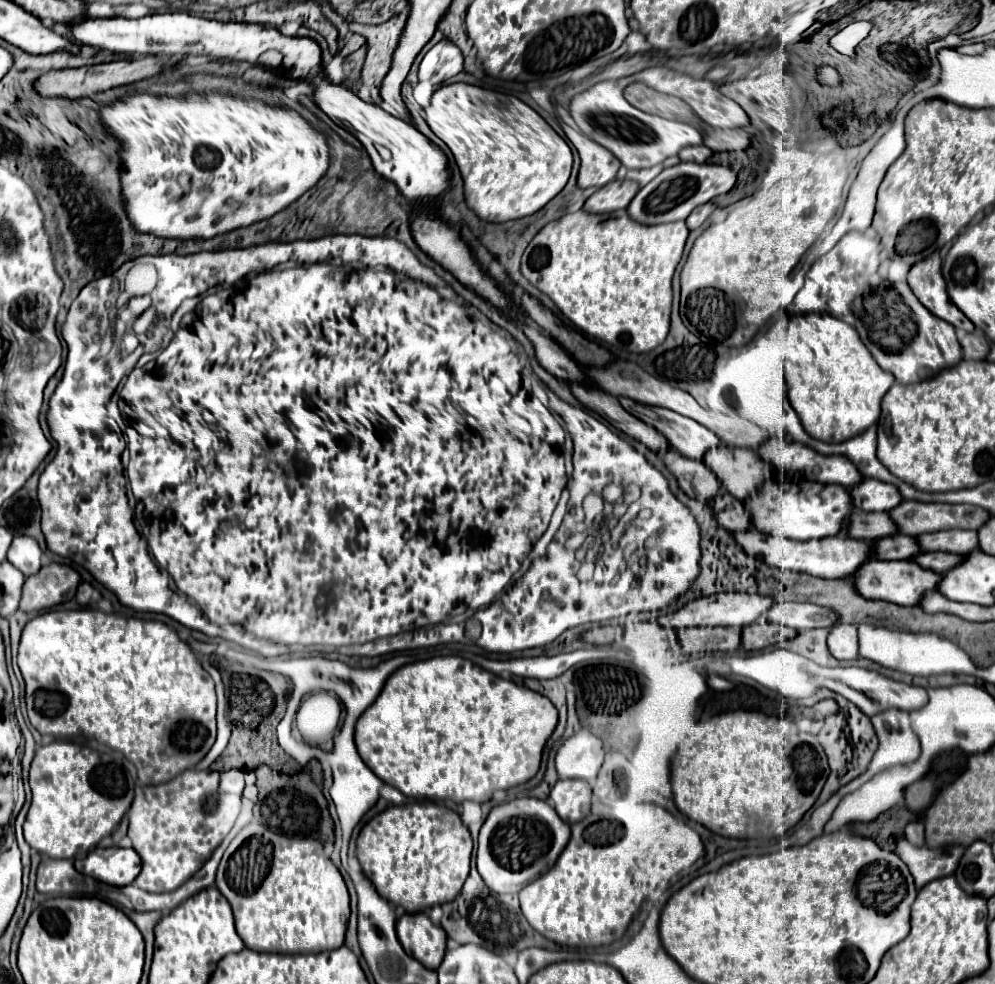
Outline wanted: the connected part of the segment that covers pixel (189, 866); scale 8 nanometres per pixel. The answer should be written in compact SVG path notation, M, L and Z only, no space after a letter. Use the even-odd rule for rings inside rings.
M186 770L172 778L170 782L156 784L156 786L138 786L136 796L130 808L130 826L128 826L128 838L132 842L132 848L138 852L142 860L142 872L134 880L134 884L146 892L172 892L174 888L180 888L192 874L200 870L200 866L210 858L210 854L218 848L218 844L224 840L224 836L234 826L234 820L240 812L240 798L234 794L218 794L220 774L214 770ZM208 798L218 798L218 804L212 812L204 810L204 804Z

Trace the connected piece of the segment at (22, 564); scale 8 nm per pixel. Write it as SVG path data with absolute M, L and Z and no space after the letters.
M16 536L8 550L8 560L14 564L22 574L30 576L36 574L42 566L42 550L38 542L30 536Z

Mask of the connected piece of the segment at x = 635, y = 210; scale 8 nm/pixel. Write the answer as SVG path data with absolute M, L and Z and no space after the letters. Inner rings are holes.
M680 162L672 168L662 170L652 182L640 188L640 192L632 198L626 210L628 216L640 224L662 224L662 222L686 220L696 206L706 204L720 194L726 194L734 186L734 182L736 182L736 172L726 166Z

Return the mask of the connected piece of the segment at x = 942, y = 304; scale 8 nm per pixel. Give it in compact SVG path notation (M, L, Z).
M936 252L910 268L908 286L932 314L950 322L954 328L974 332L974 324L956 308L946 292L946 282L942 278L942 260Z

